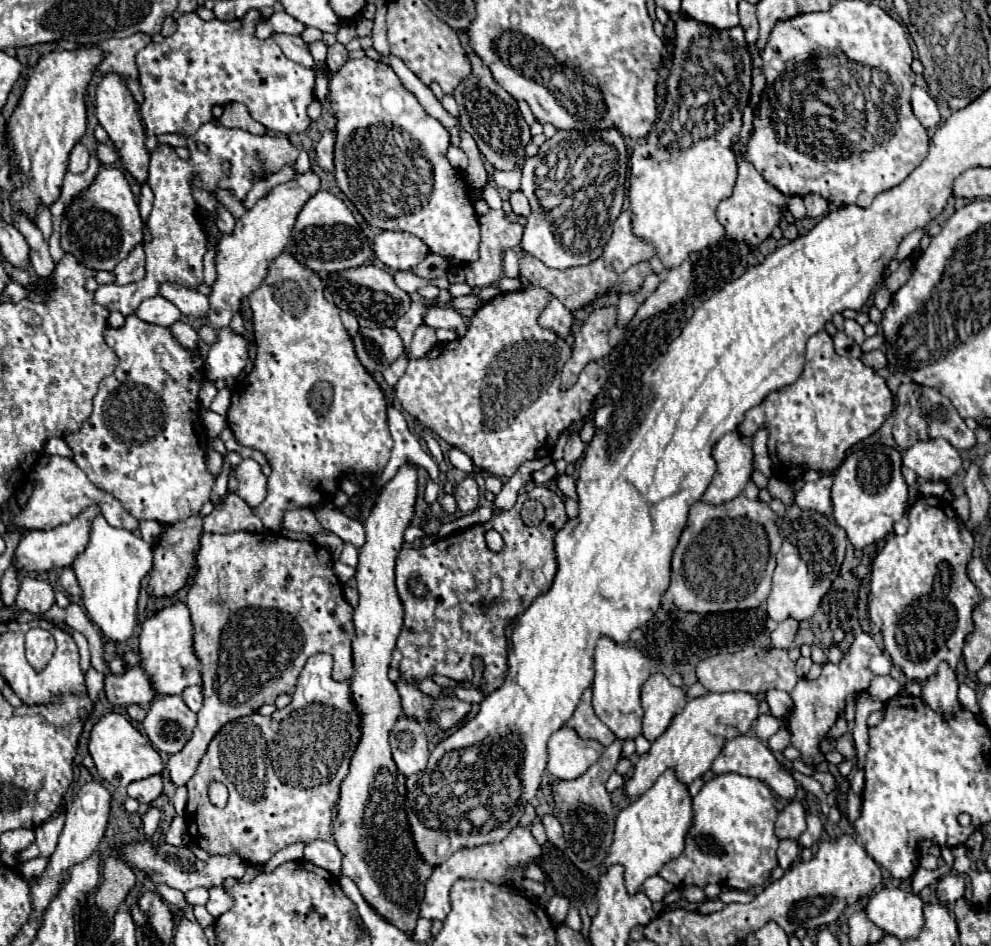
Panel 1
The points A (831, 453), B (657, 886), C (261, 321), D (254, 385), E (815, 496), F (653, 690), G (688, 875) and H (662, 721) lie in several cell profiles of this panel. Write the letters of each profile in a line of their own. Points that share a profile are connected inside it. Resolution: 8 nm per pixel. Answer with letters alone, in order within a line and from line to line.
A
B
C D
E
F H
G

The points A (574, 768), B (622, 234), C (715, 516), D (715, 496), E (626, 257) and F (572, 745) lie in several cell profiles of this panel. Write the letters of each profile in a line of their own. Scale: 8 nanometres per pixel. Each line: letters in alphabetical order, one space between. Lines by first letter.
A F
B E
C
D

